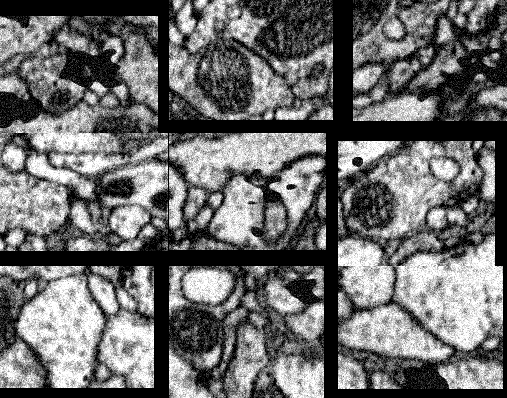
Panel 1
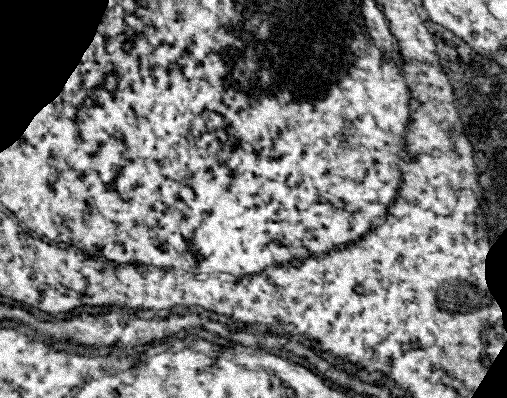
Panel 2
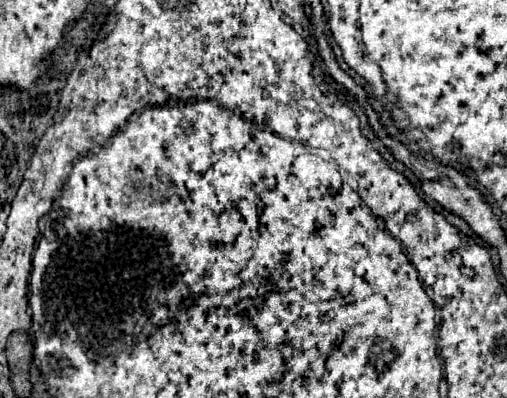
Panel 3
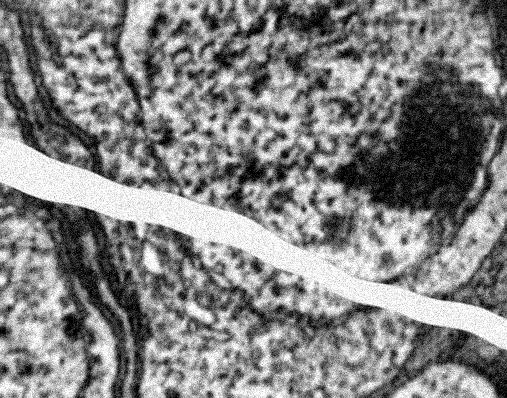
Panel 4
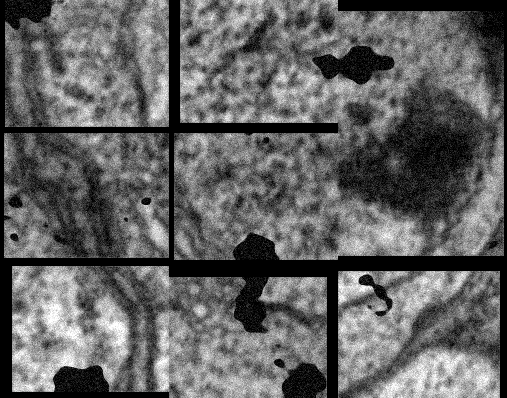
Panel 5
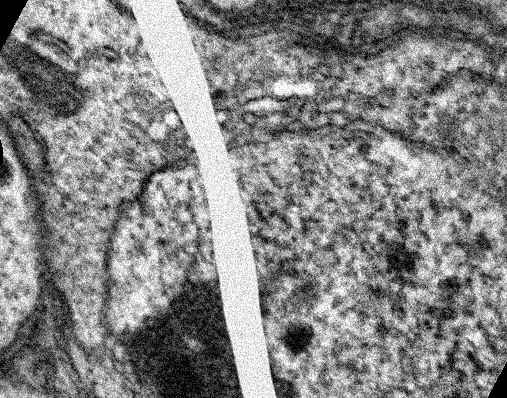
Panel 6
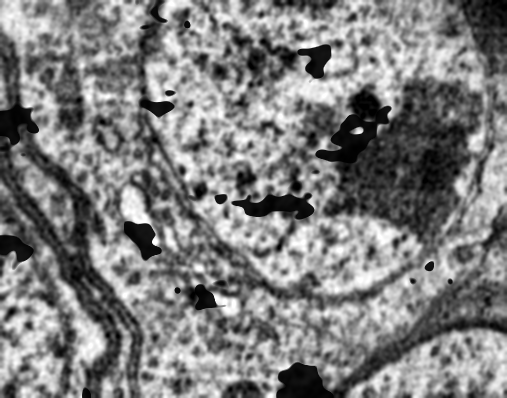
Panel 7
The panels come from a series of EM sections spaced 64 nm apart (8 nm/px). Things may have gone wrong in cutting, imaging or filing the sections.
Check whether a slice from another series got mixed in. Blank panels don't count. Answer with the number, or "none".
1

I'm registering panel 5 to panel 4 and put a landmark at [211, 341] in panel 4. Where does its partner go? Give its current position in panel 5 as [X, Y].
[204, 335]

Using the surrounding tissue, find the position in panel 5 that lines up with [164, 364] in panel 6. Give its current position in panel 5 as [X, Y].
[427, 177]

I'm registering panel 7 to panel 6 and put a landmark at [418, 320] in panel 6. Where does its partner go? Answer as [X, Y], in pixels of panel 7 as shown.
[291, 7]

